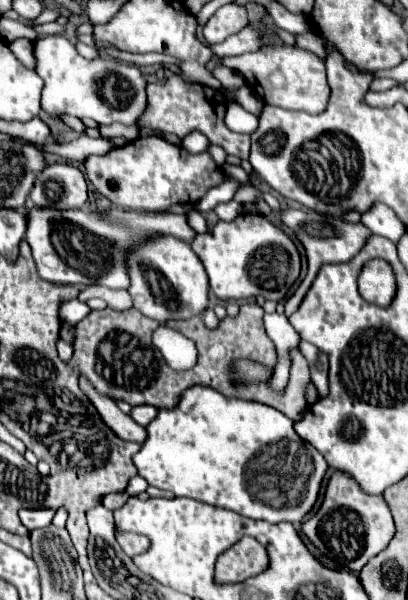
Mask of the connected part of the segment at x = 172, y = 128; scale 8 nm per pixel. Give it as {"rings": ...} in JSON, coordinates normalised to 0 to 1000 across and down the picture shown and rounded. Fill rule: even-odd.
{"rings":[[[417,127],[402,140],[363,140],[358,157],[363,157],[358,183],[338,200],[343,213],[431,223],[436,230],[451,230],[471,217],[490,217],[495,223],[505,223],[505,230],[520,240],[544,243],[569,260],[608,267],[613,227],[608,223],[578,223],[578,220],[554,213],[554,207],[549,207],[554,163],[544,153],[520,150],[510,143],[495,143],[495,140],[461,140],[461,137],[441,133],[441,127]]]}

